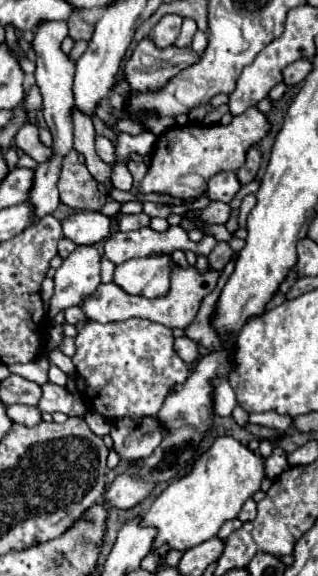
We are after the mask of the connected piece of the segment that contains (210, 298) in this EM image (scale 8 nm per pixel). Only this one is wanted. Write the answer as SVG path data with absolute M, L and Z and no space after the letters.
M235 259L229 261L229 263L223 267L223 271L221 271L221 275L219 275L217 287L215 287L207 297L203 297L201 309L199 309L195 321L185 329L185 335L187 335L189 339L193 339L195 343L203 345L205 349L221 349L219 336L213 331L213 327L211 327L211 315L213 315L213 311L215 311L215 303L217 303L217 299L219 299L219 293L221 293L223 285L227 283L229 275L233 273L233 267L235 267Z

